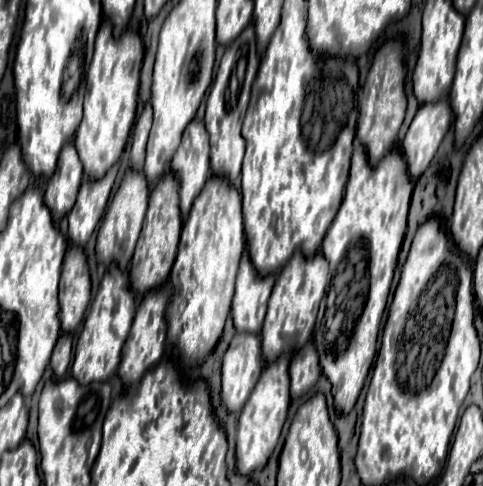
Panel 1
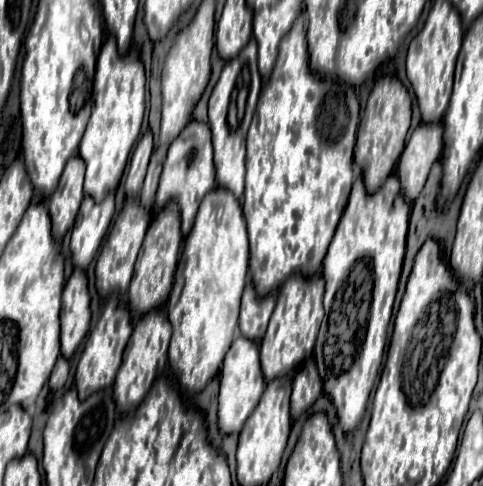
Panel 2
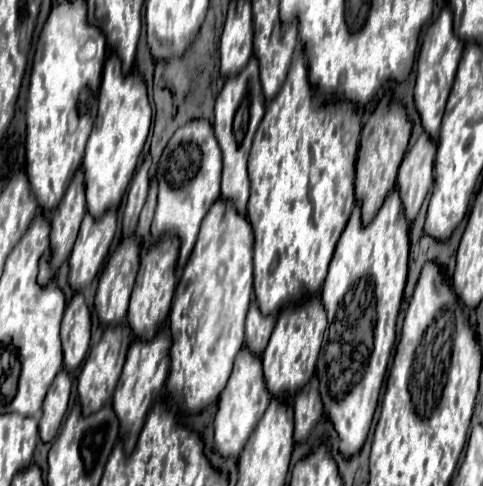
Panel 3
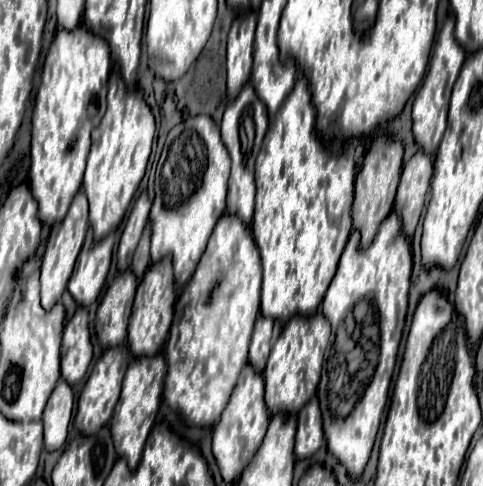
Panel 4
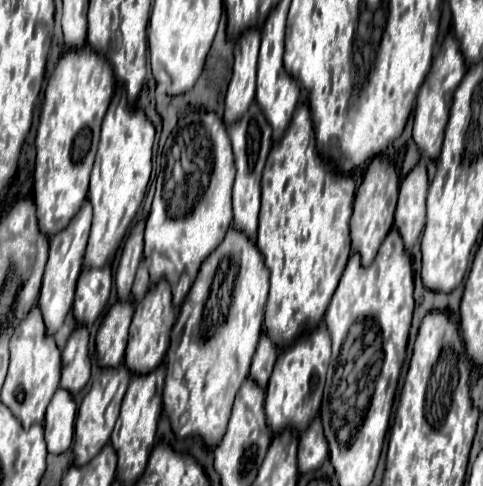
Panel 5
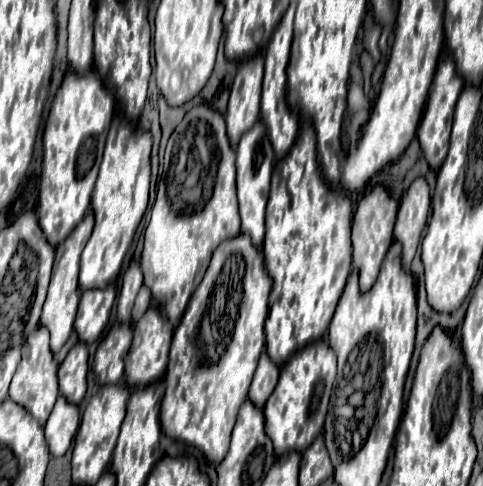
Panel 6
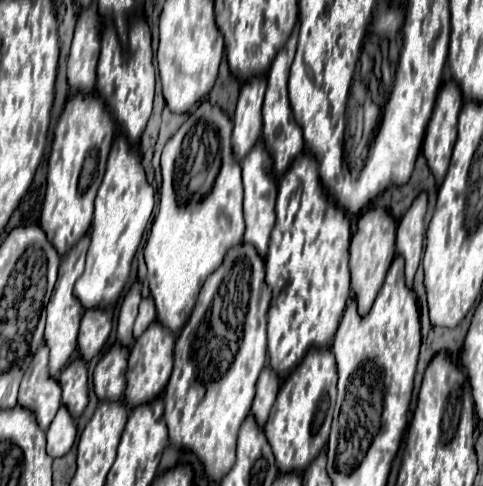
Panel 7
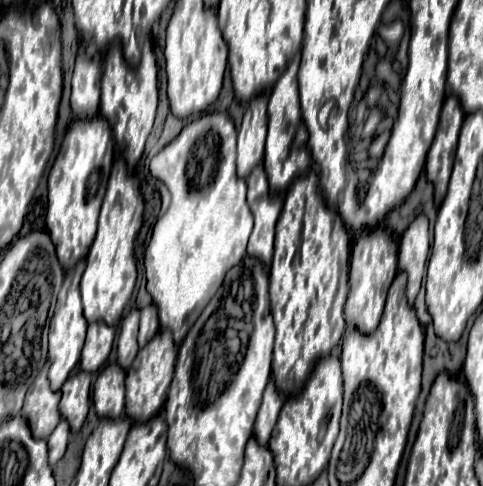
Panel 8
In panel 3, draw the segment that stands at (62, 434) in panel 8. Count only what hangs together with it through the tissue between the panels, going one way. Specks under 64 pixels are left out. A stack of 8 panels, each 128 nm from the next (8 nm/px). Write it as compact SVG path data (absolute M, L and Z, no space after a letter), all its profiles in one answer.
M62 368L62 370L56 374L56 378L54 378L54 382L52 382L52 386L50 386L46 398L44 398L44 406L42 406L40 438L42 438L44 442L50 442L50 440L56 436L56 432L58 432L60 424L62 424L62 418L64 418L66 408L68 408L70 386L72 386L72 378L70 378L70 374Z

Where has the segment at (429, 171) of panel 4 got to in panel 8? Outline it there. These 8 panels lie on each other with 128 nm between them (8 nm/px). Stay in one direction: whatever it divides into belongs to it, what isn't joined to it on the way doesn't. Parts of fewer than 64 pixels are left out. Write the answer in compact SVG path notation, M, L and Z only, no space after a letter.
M418 214L406 232L400 238L398 248L398 268L408 274L408 302L414 304L414 298L420 290L420 282L426 270L426 260L430 252L430 236L428 236L428 218Z

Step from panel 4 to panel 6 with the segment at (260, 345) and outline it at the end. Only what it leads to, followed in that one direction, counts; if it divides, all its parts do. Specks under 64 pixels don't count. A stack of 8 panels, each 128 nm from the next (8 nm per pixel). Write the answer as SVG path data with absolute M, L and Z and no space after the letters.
M262 352L260 360L258 360L258 368L256 368L252 384L250 384L250 400L258 408L264 408L264 400L268 400L268 396L272 394L278 374L280 374L278 366L268 358L266 352Z

